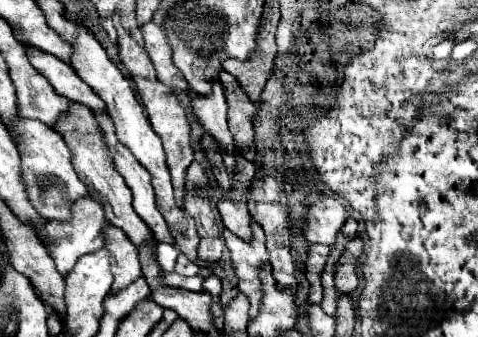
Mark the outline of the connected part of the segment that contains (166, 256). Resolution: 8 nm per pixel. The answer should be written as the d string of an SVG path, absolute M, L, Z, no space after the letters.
M159 243L157 245L157 261L165 269L165 273L171 273L175 269L177 255L179 255L179 249L173 243Z

